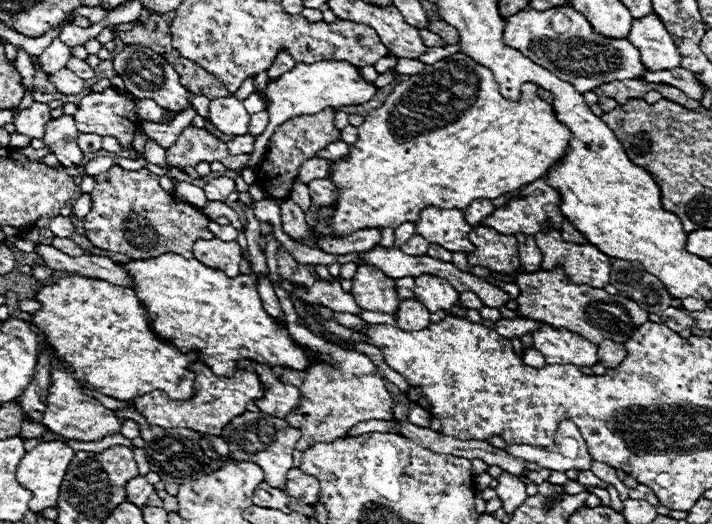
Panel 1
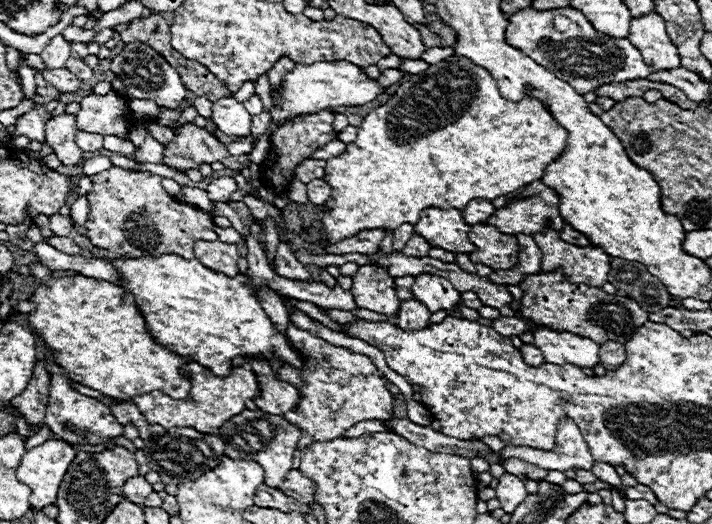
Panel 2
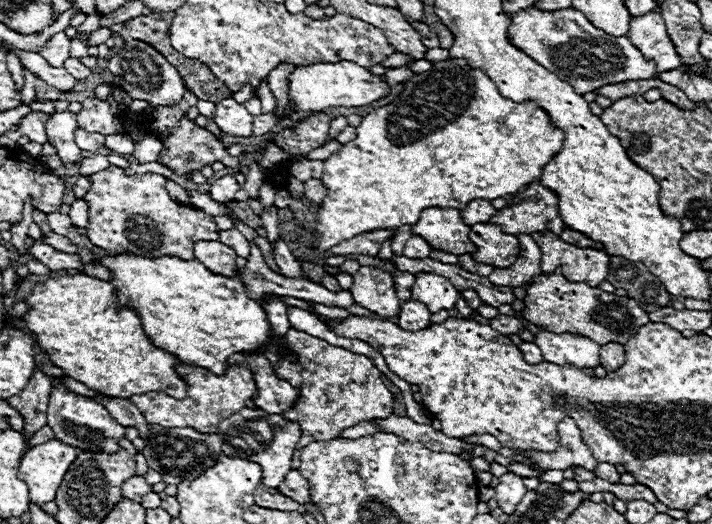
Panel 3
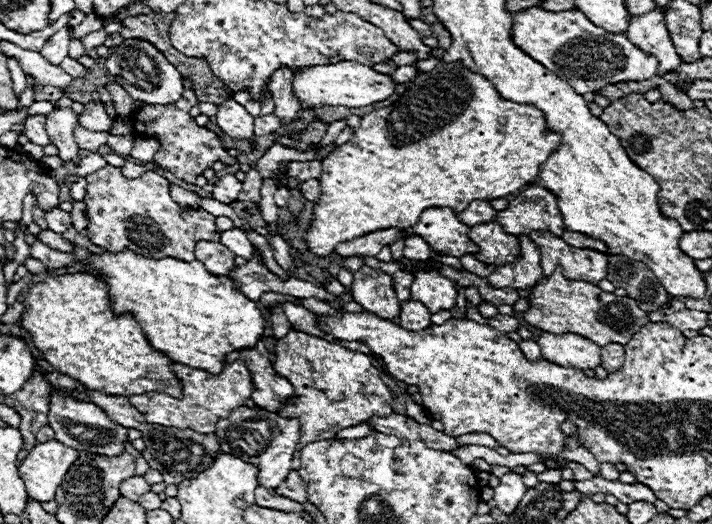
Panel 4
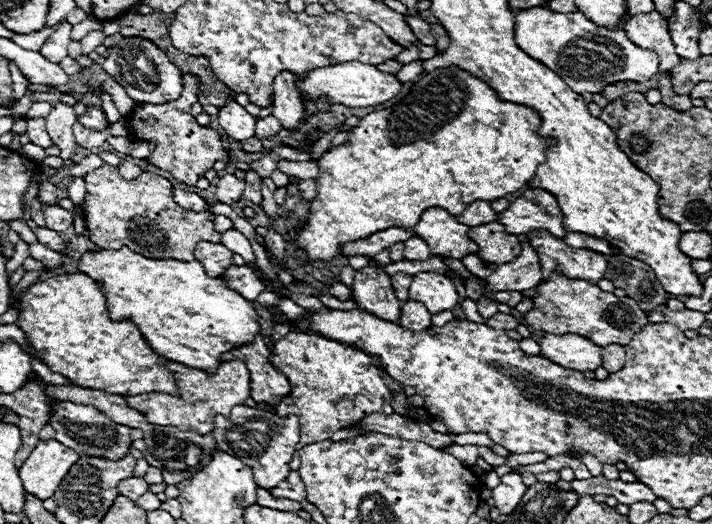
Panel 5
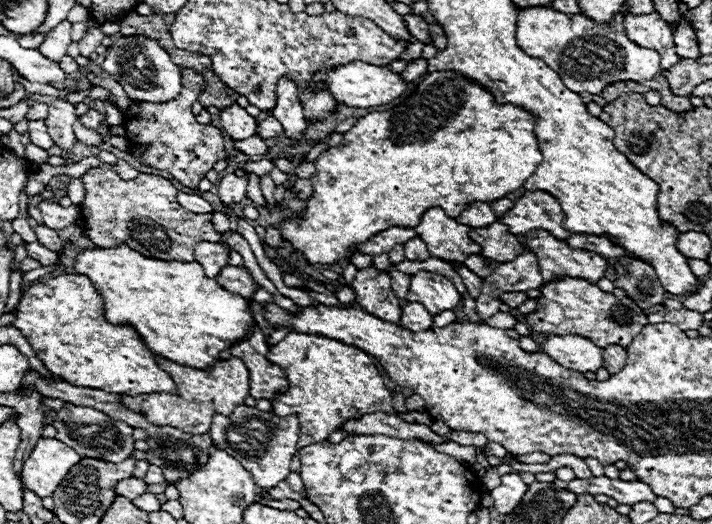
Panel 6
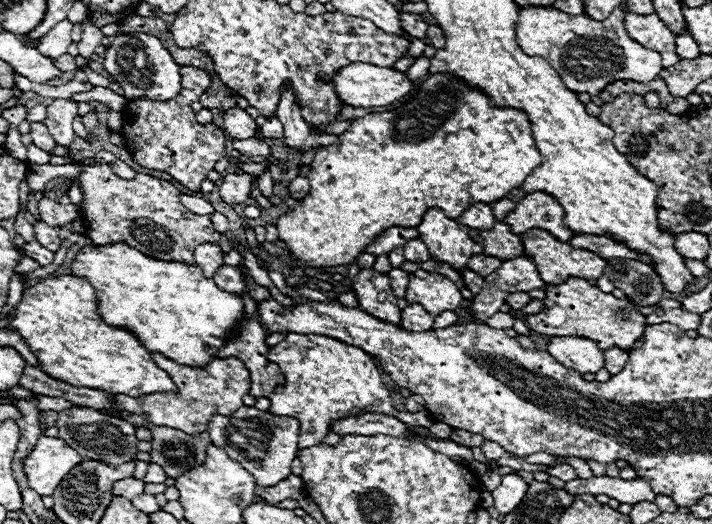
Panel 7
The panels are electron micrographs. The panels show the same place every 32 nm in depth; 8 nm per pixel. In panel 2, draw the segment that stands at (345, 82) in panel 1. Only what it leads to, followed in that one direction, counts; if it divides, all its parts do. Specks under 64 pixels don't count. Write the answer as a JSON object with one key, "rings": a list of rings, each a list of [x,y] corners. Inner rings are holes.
{"rings":[[[314,62],[314,64],[296,64],[292,72],[288,72],[288,76],[284,76],[282,86],[278,88],[278,92],[270,92],[274,106],[270,110],[272,116],[272,124],[268,128],[266,134],[258,136],[254,150],[250,152],[249,159],[252,164],[260,165],[260,162],[266,158],[268,152],[268,142],[270,136],[274,132],[276,126],[280,126],[282,122],[294,118],[294,116],[302,116],[302,114],[316,114],[324,108],[336,108],[336,106],[362,106],[366,102],[372,102],[378,94],[382,94],[382,86],[378,86],[376,80],[370,80],[362,68],[358,68],[352,62]]]}

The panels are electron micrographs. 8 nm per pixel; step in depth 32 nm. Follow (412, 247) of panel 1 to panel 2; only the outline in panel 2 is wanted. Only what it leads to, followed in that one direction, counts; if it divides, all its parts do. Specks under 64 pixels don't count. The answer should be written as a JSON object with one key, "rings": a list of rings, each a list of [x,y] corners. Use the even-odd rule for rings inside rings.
{"rings":[[[414,234],[414,236],[406,242],[406,246],[402,248],[402,252],[404,252],[406,256],[414,256],[414,258],[428,256],[428,250],[430,250],[430,244],[428,244],[424,238],[416,236],[416,234]]]}

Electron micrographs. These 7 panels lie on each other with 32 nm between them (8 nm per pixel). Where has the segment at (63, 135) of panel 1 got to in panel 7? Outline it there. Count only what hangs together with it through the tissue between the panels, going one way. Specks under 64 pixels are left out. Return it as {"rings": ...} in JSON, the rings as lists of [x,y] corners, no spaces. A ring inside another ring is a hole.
{"rings":[[[54,100],[48,106],[48,114],[44,120],[44,126],[48,128],[48,134],[56,140],[58,146],[66,146],[70,148],[74,142],[74,130],[72,130],[72,122],[76,118],[76,102],[72,100]]]}

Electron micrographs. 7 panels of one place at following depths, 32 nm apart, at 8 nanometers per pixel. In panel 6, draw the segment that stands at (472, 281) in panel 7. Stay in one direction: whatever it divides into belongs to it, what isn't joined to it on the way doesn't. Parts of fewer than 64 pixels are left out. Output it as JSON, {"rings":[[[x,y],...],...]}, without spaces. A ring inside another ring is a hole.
{"rings":[[[454,264],[452,268],[464,278],[464,284],[466,284],[466,292],[468,292],[468,296],[470,296],[470,298],[476,298],[476,296],[482,292],[482,278],[476,276],[474,272],[470,272],[470,270],[468,270],[466,266],[462,266],[462,264]]]}

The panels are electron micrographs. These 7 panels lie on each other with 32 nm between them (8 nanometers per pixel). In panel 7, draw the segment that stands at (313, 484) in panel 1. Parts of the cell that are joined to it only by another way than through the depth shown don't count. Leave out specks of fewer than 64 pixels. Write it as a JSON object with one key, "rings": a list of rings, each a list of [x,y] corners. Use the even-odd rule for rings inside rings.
{"rings":[[[292,474],[288,476],[288,480],[282,480],[272,486],[272,488],[264,488],[260,494],[258,494],[258,500],[266,500],[270,504],[274,505],[274,502],[282,502],[286,498],[292,498],[292,500],[300,500],[306,496],[306,488],[304,488],[304,482],[300,476]]]}

